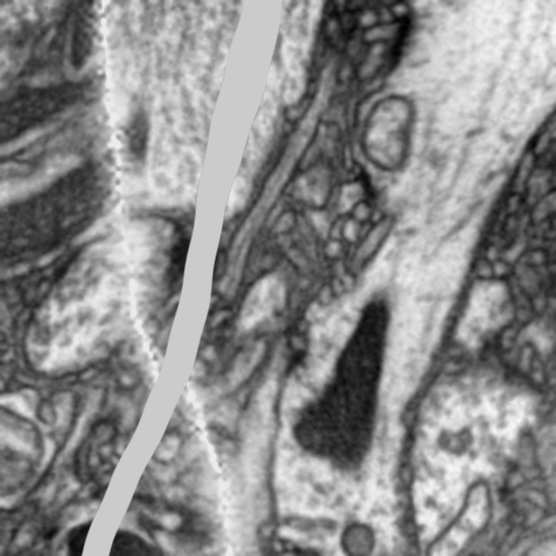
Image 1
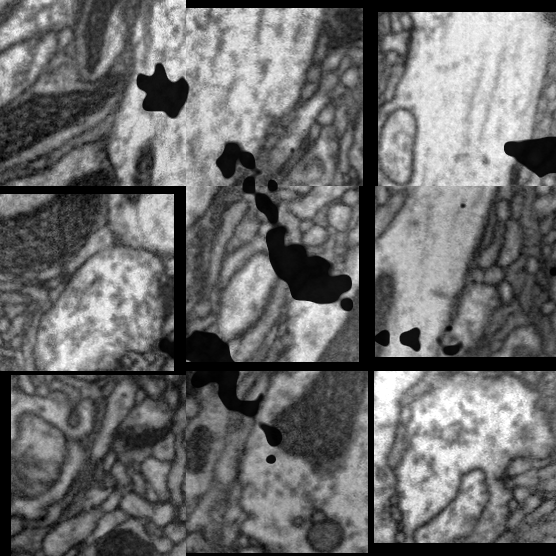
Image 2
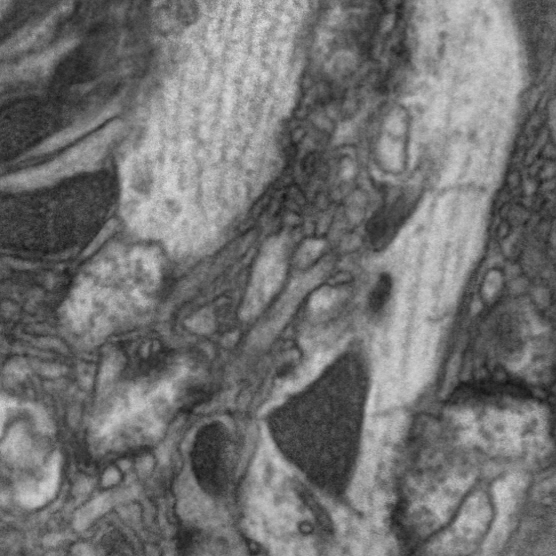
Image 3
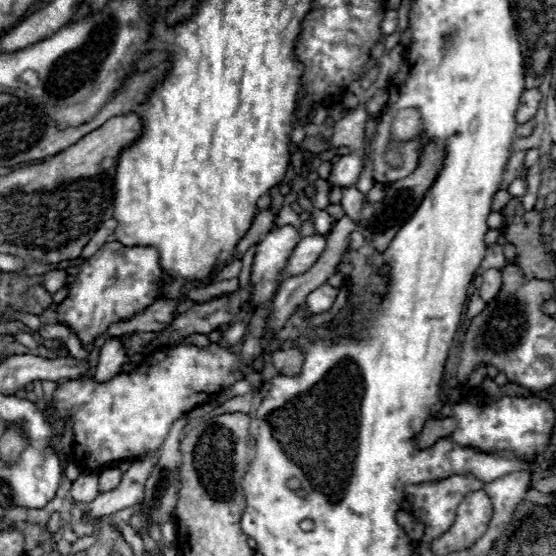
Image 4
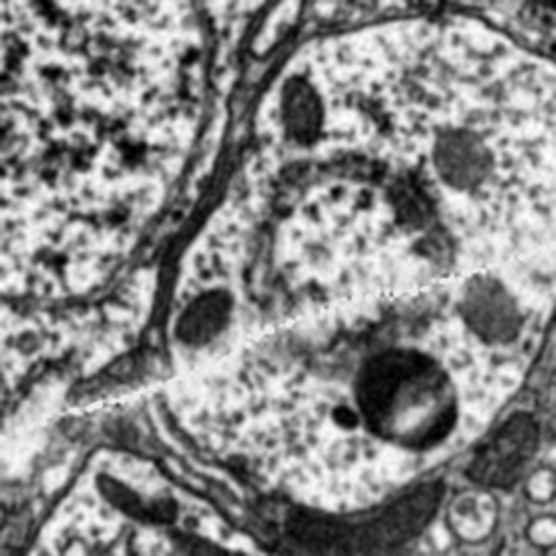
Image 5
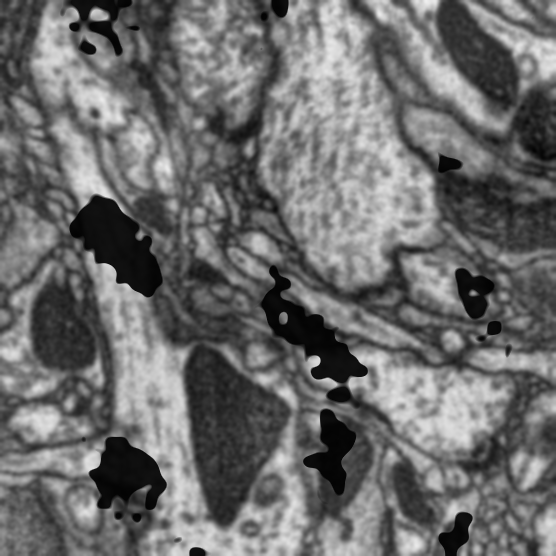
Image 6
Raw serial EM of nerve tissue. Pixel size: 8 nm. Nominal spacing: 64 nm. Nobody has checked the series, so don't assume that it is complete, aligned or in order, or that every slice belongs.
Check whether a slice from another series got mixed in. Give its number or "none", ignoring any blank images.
5

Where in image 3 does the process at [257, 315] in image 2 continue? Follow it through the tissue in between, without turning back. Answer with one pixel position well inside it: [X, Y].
[267, 275]

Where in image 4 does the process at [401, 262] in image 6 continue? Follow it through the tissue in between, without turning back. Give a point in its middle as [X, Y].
[121, 281]

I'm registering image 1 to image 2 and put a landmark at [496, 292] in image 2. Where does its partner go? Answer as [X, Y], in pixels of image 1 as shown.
[505, 286]

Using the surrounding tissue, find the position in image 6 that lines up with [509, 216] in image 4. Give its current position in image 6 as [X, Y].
[52, 212]

